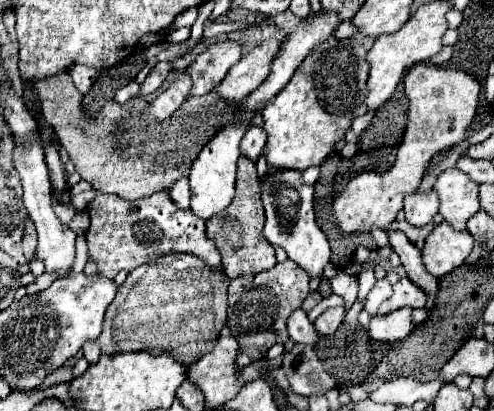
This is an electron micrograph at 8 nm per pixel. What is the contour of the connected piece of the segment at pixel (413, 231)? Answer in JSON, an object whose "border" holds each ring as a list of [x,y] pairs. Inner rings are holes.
{"border":[[[392,221],[384,231],[392,231],[392,229],[396,229],[396,231],[404,231],[404,235],[410,239],[410,243],[412,245],[416,245],[418,249],[422,249],[422,245],[424,245],[424,239],[428,237],[428,233],[434,229],[436,225],[434,223],[428,223],[428,225],[424,225],[424,227],[414,227],[414,225],[408,225],[406,221]]]}

